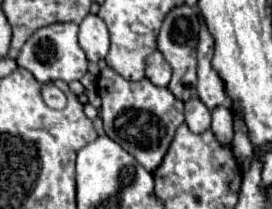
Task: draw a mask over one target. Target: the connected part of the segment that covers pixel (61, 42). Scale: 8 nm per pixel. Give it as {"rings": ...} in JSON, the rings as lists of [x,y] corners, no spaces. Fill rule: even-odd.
{"rings":[[[61,22],[61,24],[51,24],[45,28],[39,28],[25,42],[25,46],[21,48],[21,52],[17,56],[17,64],[21,68],[27,68],[39,80],[41,96],[43,96],[45,104],[55,110],[61,110],[67,104],[67,98],[59,88],[51,86],[51,82],[53,80],[65,80],[65,82],[81,80],[87,72],[87,56],[77,42],[77,30],[79,30],[79,26],[73,22]]]}

